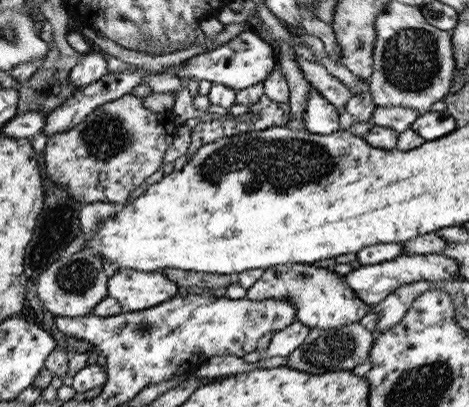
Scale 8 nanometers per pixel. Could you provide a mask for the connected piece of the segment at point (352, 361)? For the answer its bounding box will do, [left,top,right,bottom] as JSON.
[285,322,374,375]

